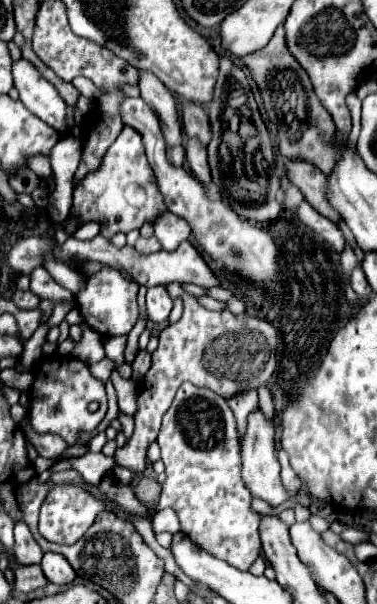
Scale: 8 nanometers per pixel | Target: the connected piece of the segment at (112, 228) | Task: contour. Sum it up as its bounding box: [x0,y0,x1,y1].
[71,126,167,238]

